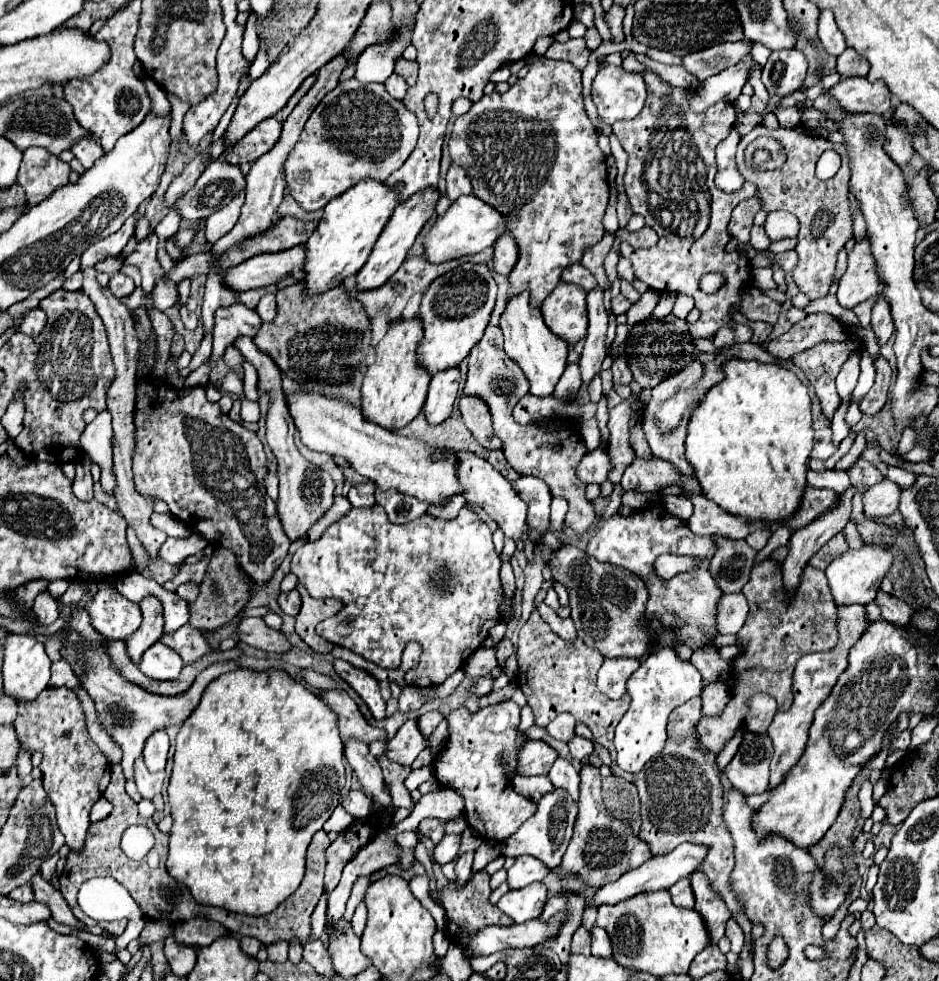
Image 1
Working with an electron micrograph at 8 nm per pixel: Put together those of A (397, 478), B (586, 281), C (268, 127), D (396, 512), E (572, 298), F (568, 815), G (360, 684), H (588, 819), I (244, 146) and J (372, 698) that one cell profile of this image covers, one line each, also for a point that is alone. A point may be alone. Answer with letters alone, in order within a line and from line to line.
A
B
C I
D
E
F
G J
H

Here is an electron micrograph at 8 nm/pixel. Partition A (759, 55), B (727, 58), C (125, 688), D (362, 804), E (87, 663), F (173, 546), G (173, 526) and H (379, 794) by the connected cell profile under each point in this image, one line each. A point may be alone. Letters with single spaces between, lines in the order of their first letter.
A
B
C E
D
F
G
H

